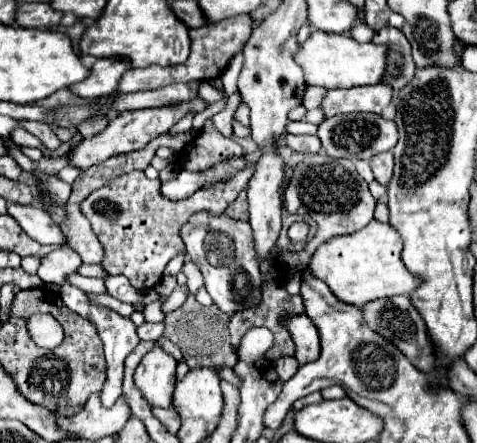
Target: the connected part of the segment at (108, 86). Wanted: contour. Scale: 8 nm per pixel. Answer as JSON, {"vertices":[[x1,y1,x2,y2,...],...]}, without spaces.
{"vertices":[[96,59,96,63,90,67,90,77,80,81,78,85,72,85,70,91,84,99,96,99,108,95,116,91,118,81,128,67,130,65,122,59]]}

